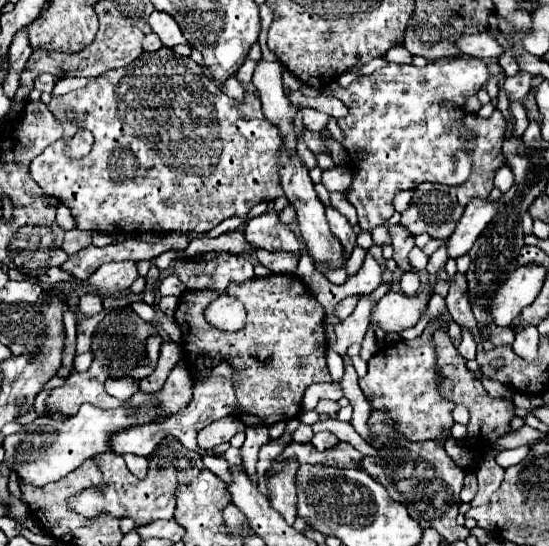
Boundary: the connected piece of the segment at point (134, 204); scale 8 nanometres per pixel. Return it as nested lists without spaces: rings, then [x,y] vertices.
[[[169,48],[143,52],[129,66],[107,70],[81,90],[53,96],[47,108],[61,124],[75,124],[65,116],[67,110],[73,110],[77,114],[77,128],[87,128],[95,136],[91,154],[81,160],[71,160],[63,154],[63,146],[71,138],[63,136],[31,162],[31,178],[45,194],[59,198],[71,210],[79,230],[107,232],[109,236],[163,232],[205,234],[225,218],[245,216],[255,204],[283,196],[277,164],[281,136],[263,116],[259,98],[249,94],[243,104],[235,102],[207,80],[197,62]]]

